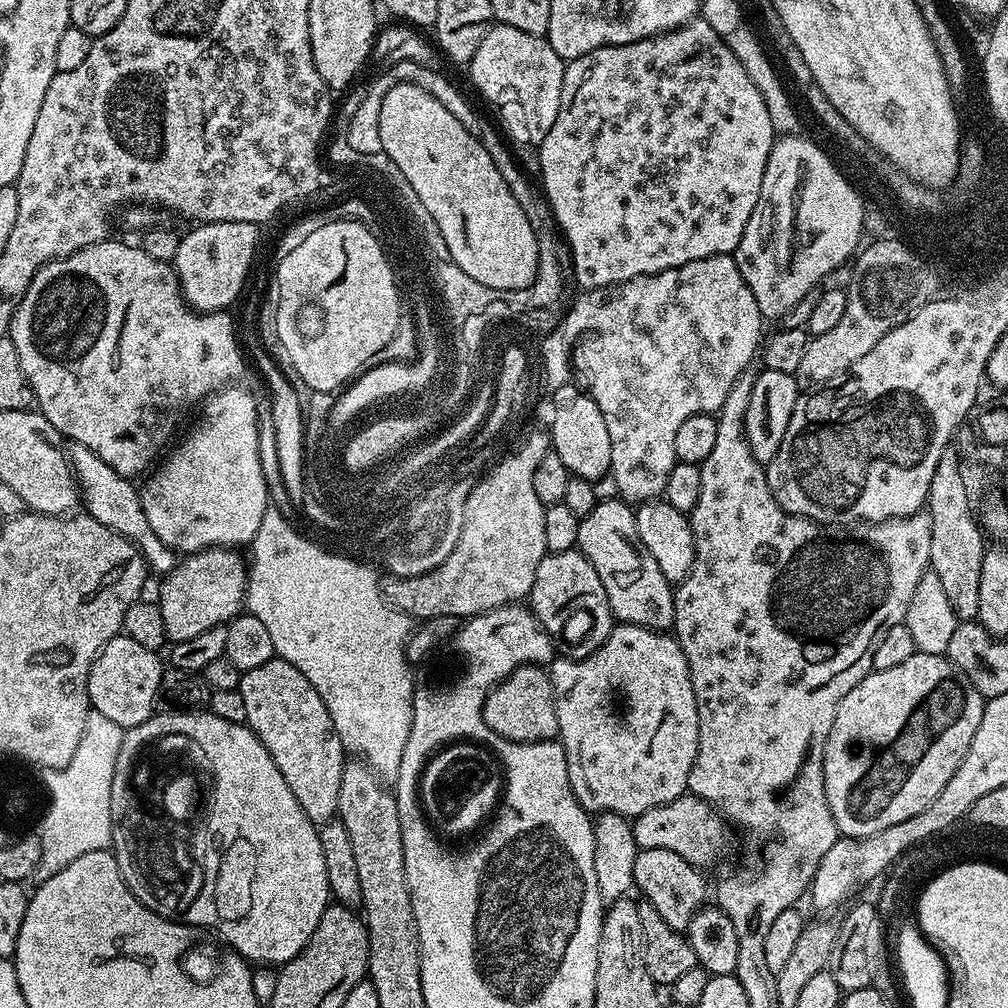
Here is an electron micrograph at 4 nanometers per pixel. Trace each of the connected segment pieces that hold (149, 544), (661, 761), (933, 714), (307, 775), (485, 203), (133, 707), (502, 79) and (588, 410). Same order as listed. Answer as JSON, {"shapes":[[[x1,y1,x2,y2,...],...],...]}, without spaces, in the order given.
{"shapes":[[[69,443,66,451,68,462,72,466,72,475,78,485,78,496,82,501,83,511,92,516,102,526,114,530,122,538,126,538,142,554,145,564,153,573,167,574,175,570,178,563,177,553,165,546,162,538,150,530,150,522,146,522,146,514,142,510,140,488,129,477,118,474,114,466,109,466,94,454,94,450,81,444]],[[617,623,613,627,612,633,606,638,606,642,602,646,598,646,598,650,594,650,594,654,581,660,553,659,550,665,550,677,556,703,558,739,563,744,566,753,570,786,574,790,577,802,584,807,585,812,589,814,616,812,619,816,635,818,654,806,674,802,674,798,688,792,690,770,694,766,698,754,698,706,694,698,694,686,690,682,688,663,675,635,668,632,655,632,633,624]],[[916,651,899,666,890,666,890,670,873,670,864,676,862,682,858,682,858,686,854,686,854,690,842,698,838,714,834,714,834,726,830,726,828,741,824,743,824,789,837,829,846,836,869,836,878,834,878,830,886,830,886,826,898,826,898,822,906,822,906,818,914,818,914,814,926,810,930,802,938,798,942,786,954,778,954,770,958,770,962,758,966,758,966,750,970,750,970,741,978,730,978,722,982,722,985,703,985,696,974,690,970,678,954,667,945,655]],[[279,658,258,666,258,670,243,673,239,690,242,702,246,702,247,727,260,739,274,766,278,766,282,778,286,778,286,786,290,786,290,794,294,794,298,806,302,806,304,813,317,826,333,819,338,813,338,790,342,790,346,751,339,740,339,734,334,730,334,722,330,722,326,706,322,706,322,698,318,698,318,690,314,690,314,686,306,682,304,675,290,666,290,662]],[[399,84,390,90,390,94,386,94,386,98,382,98,378,134,382,152,410,182,441,231,450,258,472,284,481,284,487,290,515,294,518,290,531,288,537,283,540,262,535,231,522,212,522,206,518,206,509,186,495,169,494,161,484,149,479,135,466,130,466,126,454,118,451,108,442,106,442,102,416,85]],[[123,634,106,642,88,675,89,705,98,714,106,714,106,718,118,722,118,726,125,730,147,724,154,714,155,708,152,707,158,704,160,679,165,670,160,658,157,653,146,650,146,646,134,642,134,638]],[[497,23,486,38,482,38,470,71,477,90,496,107,507,139,513,145,538,146,546,138,550,126,554,126,554,118,558,118,565,67,565,61,560,59,545,37]],[[569,383,551,393,552,426,550,425,551,451,562,458,572,476,581,476,593,482,607,477,612,471,610,466,610,433,606,431,606,421,602,418,602,410,589,396,583,387,575,388]]]}

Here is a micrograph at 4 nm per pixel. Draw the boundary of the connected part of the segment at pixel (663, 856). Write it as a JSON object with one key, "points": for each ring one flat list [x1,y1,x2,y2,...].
{"points":[[657,848,639,849,634,858,634,885,644,895,643,899,666,918,666,926,675,932,687,933,694,914,705,907,704,900,705,873,695,868,686,858,678,858,674,850,658,850]]}

